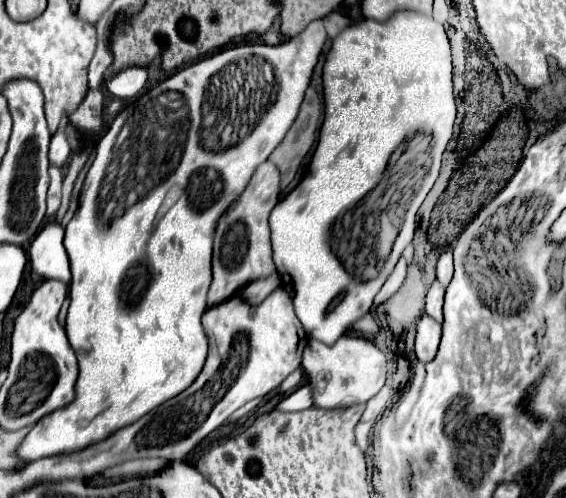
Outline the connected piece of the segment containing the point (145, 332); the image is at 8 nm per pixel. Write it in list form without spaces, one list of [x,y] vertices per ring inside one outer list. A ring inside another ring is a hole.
[[[314,20],[312,24],[306,26],[304,32],[300,32],[292,40],[278,44],[278,46],[244,44],[244,46],[220,50],[218,54],[204,58],[200,62],[194,62],[194,64],[186,66],[184,70],[176,72],[174,76],[170,76],[168,80],[164,80],[162,84],[154,86],[138,102],[126,106],[124,112],[120,112],[114,118],[108,132],[96,144],[96,158],[86,174],[86,180],[84,180],[84,186],[80,192],[80,208],[76,210],[74,218],[66,226],[66,238],[64,238],[66,252],[70,256],[70,268],[74,266],[74,286],[70,284],[70,308],[68,308],[68,316],[66,316],[66,334],[68,334],[70,346],[74,348],[74,352],[78,356],[78,364],[80,364],[80,376],[76,382],[76,400],[70,406],[44,416],[32,428],[32,432],[24,438],[24,442],[18,450],[18,454],[24,462],[32,462],[32,460],[38,460],[44,456],[54,456],[54,454],[76,452],[76,450],[90,446],[92,442],[106,438],[114,430],[136,422],[138,418],[148,414],[152,408],[174,398],[176,394],[180,394],[180,390],[186,390],[194,382],[194,378],[200,374],[204,360],[206,360],[206,352],[208,352],[208,338],[202,330],[200,318],[206,310],[208,286],[212,284],[212,266],[210,266],[212,262],[210,260],[212,260],[212,234],[216,232],[216,222],[220,216],[224,216],[228,206],[244,192],[244,188],[248,186],[256,168],[268,160],[268,156],[284,140],[286,132],[292,128],[292,124],[298,116],[300,104],[304,100],[304,92],[310,84],[312,70],[320,58],[324,42],[326,42],[324,24],[322,24],[322,20]],[[120,134],[124,134],[120,148],[126,148],[130,154],[136,154],[136,156],[140,156],[140,154],[152,156],[152,170],[108,170],[114,160],[114,148],[116,148],[116,142],[120,140]],[[134,260],[137,261],[140,268],[132,268]]]

